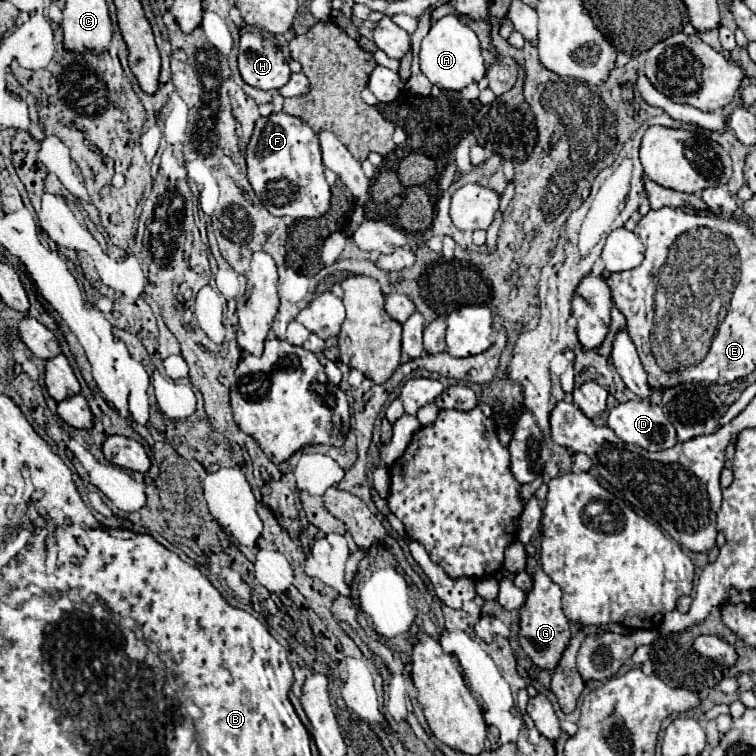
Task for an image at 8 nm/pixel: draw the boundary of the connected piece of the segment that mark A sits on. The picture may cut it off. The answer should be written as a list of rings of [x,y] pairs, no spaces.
[[[456,15],[442,17],[432,25],[430,33],[422,41],[420,69],[430,79],[430,83],[438,85],[440,89],[460,91],[468,83],[478,83],[486,75],[486,65],[478,35],[468,25],[464,25]]]

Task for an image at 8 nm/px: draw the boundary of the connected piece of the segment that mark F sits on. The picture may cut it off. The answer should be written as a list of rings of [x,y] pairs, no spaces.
[[[272,113],[268,119],[262,117],[256,123],[254,135],[248,143],[246,163],[248,163],[248,181],[254,193],[260,197],[260,201],[266,205],[266,209],[272,215],[292,217],[292,219],[310,219],[310,217],[320,217],[330,209],[330,185],[324,177],[320,141],[316,137],[316,131],[308,123],[300,121],[298,117],[292,117],[288,113]]]

